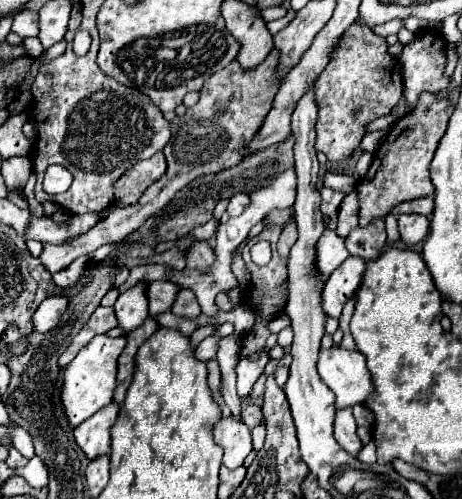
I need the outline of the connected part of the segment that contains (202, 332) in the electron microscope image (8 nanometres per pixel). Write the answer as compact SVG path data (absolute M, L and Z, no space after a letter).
M211 325L203 326L198 328L191 336L190 343L191 346L195 349L201 341L203 341L208 336L211 336L215 332L215 329Z

